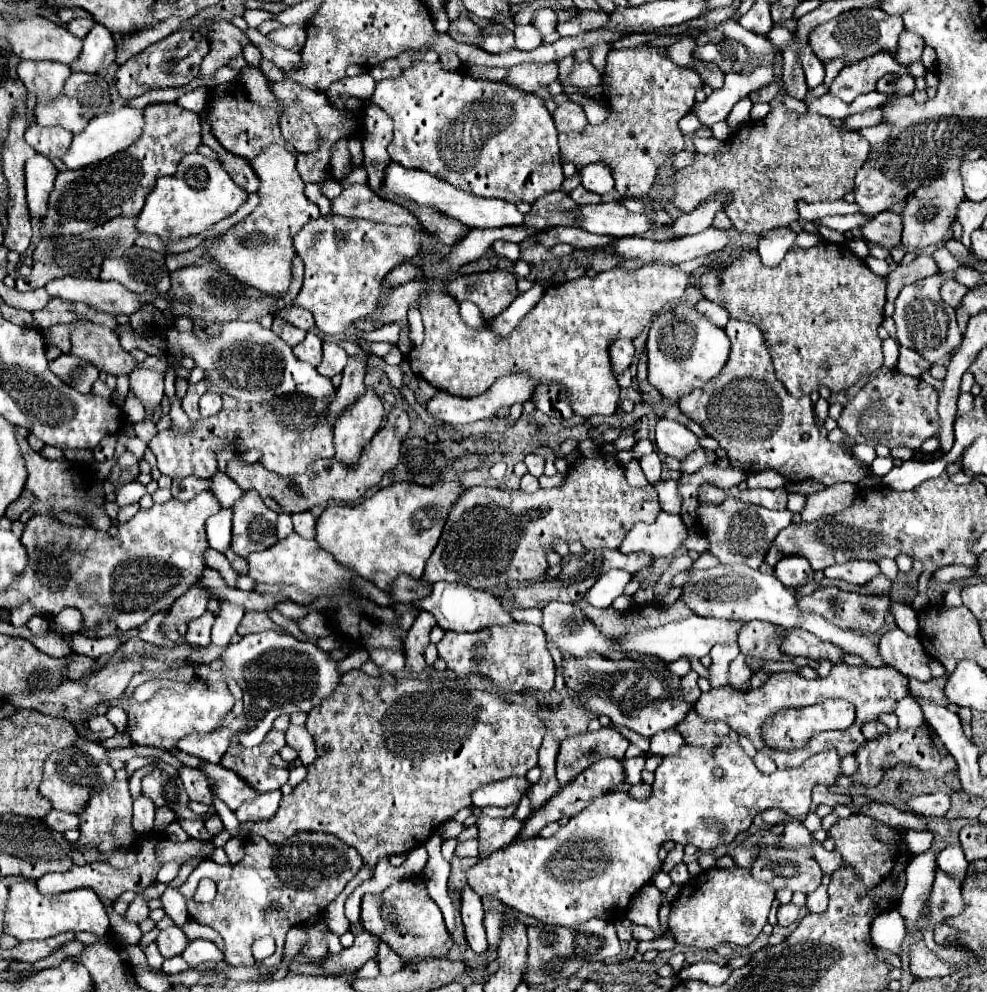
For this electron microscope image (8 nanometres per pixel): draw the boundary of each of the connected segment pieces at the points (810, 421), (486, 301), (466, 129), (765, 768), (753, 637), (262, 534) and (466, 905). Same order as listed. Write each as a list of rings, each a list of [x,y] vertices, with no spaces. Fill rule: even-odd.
[[[729,320],[725,334],[731,340],[731,356],[715,378],[711,378],[703,388],[693,390],[687,394],[679,408],[683,414],[687,414],[693,422],[697,422],[707,436],[715,438],[723,450],[727,450],[729,462],[735,468],[741,468],[745,472],[761,472],[761,470],[777,470],[785,480],[799,482],[799,480],[817,480],[825,486],[831,486],[835,482],[851,482],[857,484],[861,478],[867,476],[867,468],[847,450],[843,450],[839,444],[831,444],[825,436],[819,434],[815,426],[815,412],[813,402],[809,396],[793,398],[781,382],[777,382],[777,376],[773,374],[773,362],[769,358],[765,340],[757,326],[751,326],[749,322],[741,320]]]
[[[489,270],[457,276],[445,282],[443,290],[457,302],[473,302],[485,320],[499,316],[517,298],[517,280],[509,270]]]
[[[419,62],[415,68],[405,70],[399,78],[377,82],[375,94],[371,96],[371,102],[381,106],[393,118],[393,126],[395,126],[393,134],[395,136],[393,136],[393,142],[389,144],[389,156],[391,156],[393,162],[399,162],[405,168],[419,168],[419,170],[425,170],[425,172],[435,174],[439,178],[445,178],[447,182],[451,182],[453,186],[457,186],[457,188],[461,188],[461,190],[465,190],[469,194],[485,196],[485,198],[501,198],[501,200],[507,200],[507,202],[513,202],[513,204],[519,204],[519,202],[533,204],[541,196],[559,190],[563,180],[565,180],[563,170],[561,170],[557,130],[555,130],[555,124],[553,124],[553,118],[551,118],[549,110],[545,108],[545,102],[535,94],[527,94],[527,92],[517,90],[515,86],[509,86],[507,82],[493,82],[493,80],[485,80],[485,78],[473,78],[469,72],[465,76],[463,72],[457,72],[457,70],[445,70],[439,62],[435,62],[435,64]]]
[[[757,752],[755,758],[753,758],[753,762],[755,762],[755,766],[757,766],[763,774],[773,774],[773,772],[777,770],[775,762],[773,762],[767,754],[763,754],[763,752]]]
[[[753,620],[739,632],[739,648],[747,656],[755,656],[761,660],[779,660],[783,656],[783,632],[785,630],[781,626],[759,624],[757,620]]]
[[[245,492],[233,512],[231,548],[235,554],[247,558],[251,552],[267,550],[277,542],[277,512],[269,510],[257,492]]]
[[[465,886],[461,890],[461,918],[467,934],[467,942],[473,948],[475,954],[481,954],[487,950],[487,936],[483,926],[483,904],[481,898]]]

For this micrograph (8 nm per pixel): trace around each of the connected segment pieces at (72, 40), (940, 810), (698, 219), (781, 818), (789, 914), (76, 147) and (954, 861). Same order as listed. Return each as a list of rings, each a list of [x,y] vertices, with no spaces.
[[[43,16],[9,22],[9,44],[23,60],[51,60],[67,66],[81,52],[79,38]]]
[[[937,792],[937,794],[921,794],[909,800],[907,810],[923,816],[923,818],[941,818],[949,810],[951,800],[949,794]]]
[[[713,198],[713,202],[701,202],[697,210],[691,210],[689,214],[683,214],[673,222],[669,228],[671,236],[687,236],[687,234],[699,234],[707,230],[719,210],[723,210],[725,198]]]
[[[771,808],[771,810],[765,810],[761,814],[763,818],[763,824],[765,826],[775,826],[775,824],[783,824],[787,820],[787,814],[783,810],[777,810],[777,808]]]
[[[783,904],[779,906],[779,912],[777,912],[777,918],[779,918],[779,926],[789,926],[797,920],[799,916],[799,908],[793,906],[793,904]]]
[[[121,106],[121,108],[111,110],[107,114],[95,116],[81,134],[73,136],[71,148],[63,156],[63,162],[67,164],[67,168],[83,168],[87,164],[105,160],[105,158],[109,158],[121,150],[127,150],[131,144],[135,144],[143,132],[143,126],[145,126],[143,110],[131,108],[131,106]]]
[[[955,844],[955,846],[945,846],[941,852],[939,852],[939,856],[937,856],[937,866],[945,872],[945,874],[949,874],[955,882],[963,882],[963,878],[965,878],[965,872],[967,872],[967,860],[965,860],[965,856],[963,856],[963,850],[961,850],[961,846],[959,844]]]

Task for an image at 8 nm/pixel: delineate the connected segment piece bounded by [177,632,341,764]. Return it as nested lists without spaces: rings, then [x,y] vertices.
[[[257,632],[243,636],[241,642],[229,644],[219,660],[223,662],[223,668],[233,674],[243,690],[245,716],[237,718],[223,732],[189,734],[187,738],[177,742],[177,748],[181,748],[183,752],[199,756],[211,764],[221,762],[221,756],[229,748],[229,736],[233,732],[239,734],[243,746],[257,746],[271,730],[271,724],[277,716],[309,712],[311,708],[319,706],[329,694],[333,694],[333,688],[337,688],[341,680],[337,662],[325,650],[321,650],[313,642],[301,642],[295,640],[291,634],[281,632]]]

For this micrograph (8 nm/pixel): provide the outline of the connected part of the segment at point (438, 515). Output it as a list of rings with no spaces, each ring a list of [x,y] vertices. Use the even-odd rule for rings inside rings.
[[[465,454],[453,460],[439,474],[439,480],[433,486],[395,482],[357,506],[329,506],[317,520],[315,540],[329,550],[337,562],[351,566],[357,574],[371,580],[381,590],[389,590],[389,582],[393,582],[399,574],[421,578],[425,562],[437,546],[441,530],[447,522],[449,510],[463,492],[461,476],[467,470],[479,468],[483,462],[485,456],[481,454]]]

